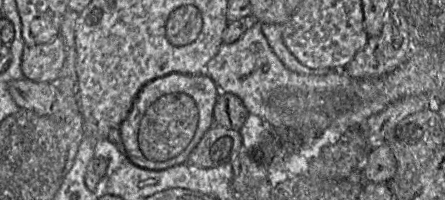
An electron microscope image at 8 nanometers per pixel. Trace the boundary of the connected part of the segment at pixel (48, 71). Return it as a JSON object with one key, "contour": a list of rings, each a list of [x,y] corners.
{"contour":[[[58,35],[52,41],[24,47],[21,70],[24,78],[37,83],[54,82],[65,61],[65,48]]]}

